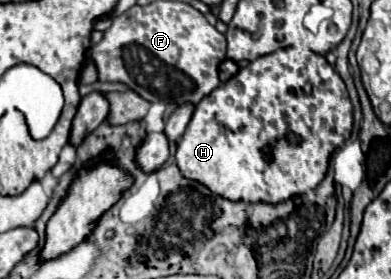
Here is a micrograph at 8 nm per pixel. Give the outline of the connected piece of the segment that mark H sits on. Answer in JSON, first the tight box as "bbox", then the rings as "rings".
{"bbox":[175,47,351,203],"rings":[[[287,47],[251,61],[239,69],[235,77],[221,83],[217,89],[213,89],[213,93],[203,97],[177,143],[175,159],[183,177],[205,185],[223,199],[247,203],[281,203],[295,195],[307,193],[323,181],[331,153],[341,145],[341,141],[345,143],[345,139],[349,139],[351,127],[351,101],[343,79],[335,73],[325,57],[311,53],[309,49]]]}

